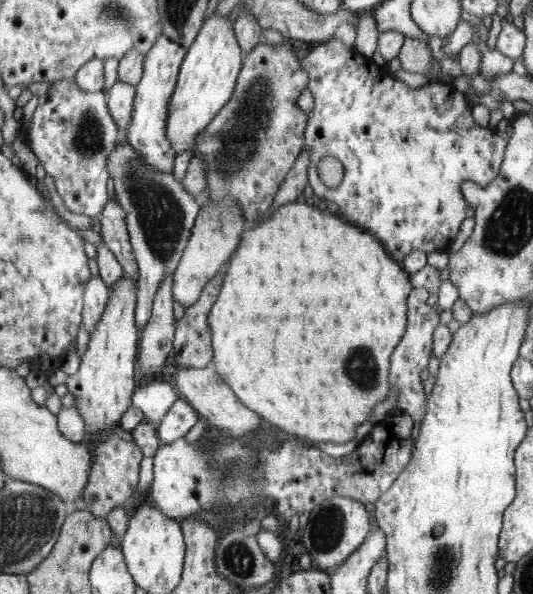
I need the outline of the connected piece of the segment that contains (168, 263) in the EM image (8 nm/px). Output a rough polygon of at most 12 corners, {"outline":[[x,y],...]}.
{"outline":[[128,142],[108,156],[138,264],[136,328],[184,254],[200,200]]}

